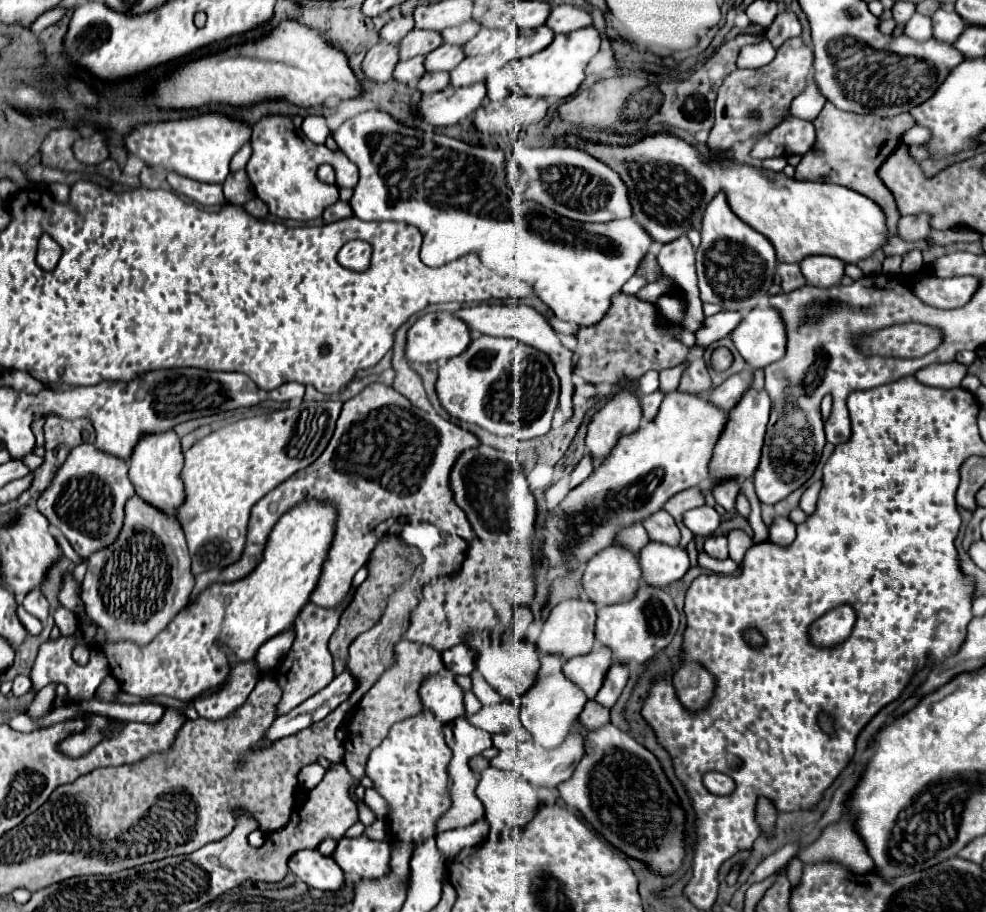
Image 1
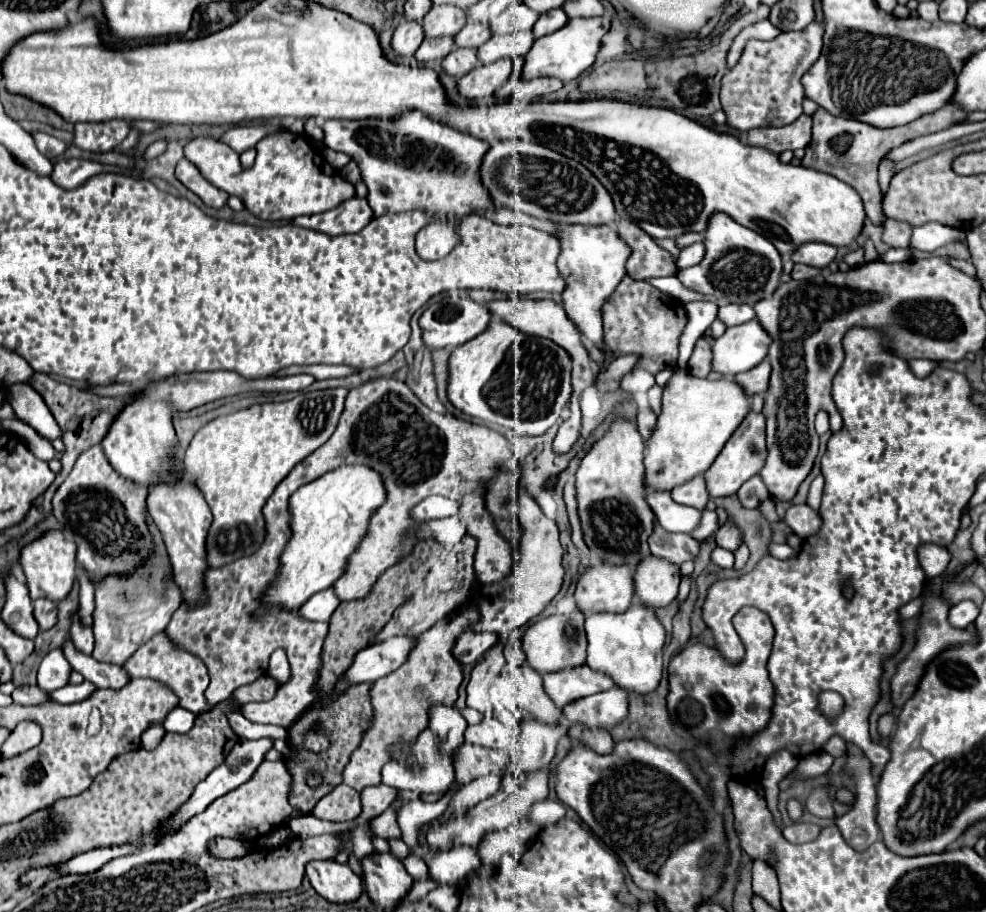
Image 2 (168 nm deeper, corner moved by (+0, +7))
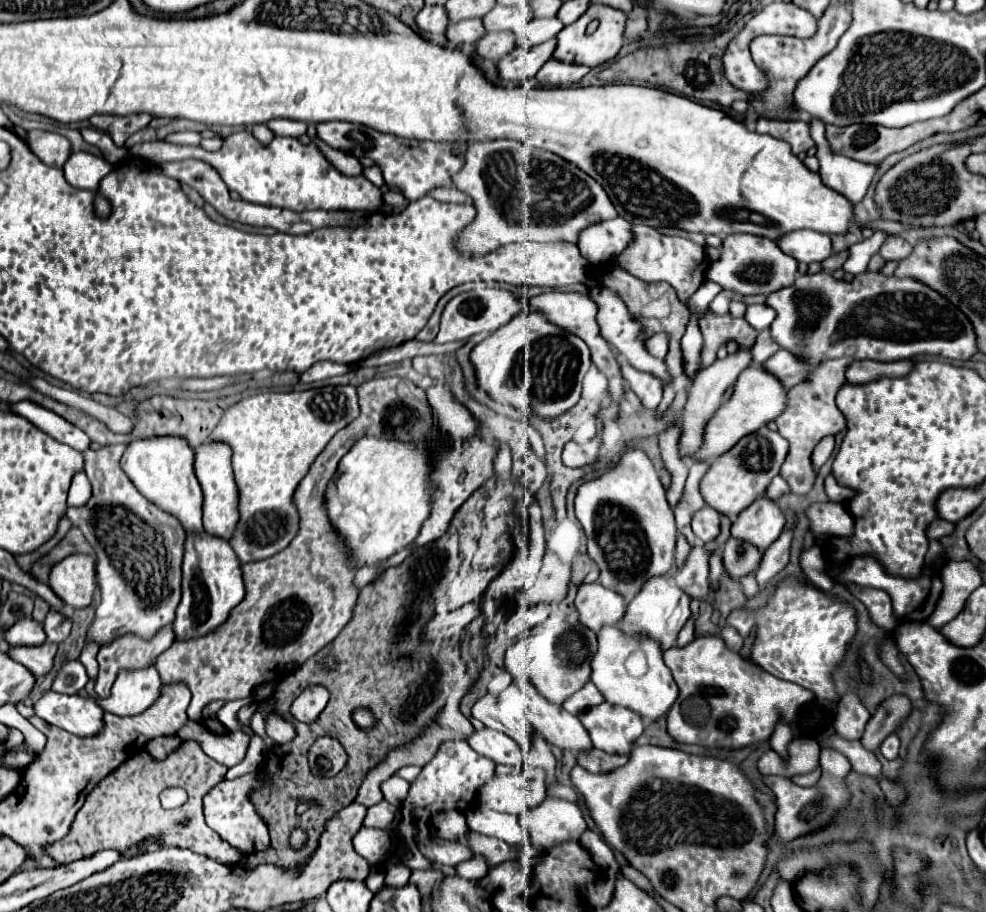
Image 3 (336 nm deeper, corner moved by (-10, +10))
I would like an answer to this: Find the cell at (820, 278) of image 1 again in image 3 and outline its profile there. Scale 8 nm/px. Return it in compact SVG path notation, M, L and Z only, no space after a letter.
M810 229L794 231L792 235L784 235L784 239L778 239L778 245L782 247L784 253L808 265L824 261L834 253L832 239L824 233L816 233Z

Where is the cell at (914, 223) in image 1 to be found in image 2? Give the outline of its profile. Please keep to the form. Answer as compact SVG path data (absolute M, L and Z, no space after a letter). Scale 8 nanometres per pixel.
M886 220L884 222L884 234L882 242L890 248L908 248L912 236L912 226L898 220Z

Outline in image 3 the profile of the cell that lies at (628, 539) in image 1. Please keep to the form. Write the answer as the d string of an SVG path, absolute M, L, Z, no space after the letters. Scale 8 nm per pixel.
M628 447L618 463L600 473L598 477L584 481L576 493L576 517L584 527L588 537L588 555L600 567L598 581L604 587L624 595L628 601L640 591L646 579L654 575L666 575L674 563L674 547L676 547L676 523L670 503L666 501L666 491L660 483L658 471L652 465L646 451L638 447Z

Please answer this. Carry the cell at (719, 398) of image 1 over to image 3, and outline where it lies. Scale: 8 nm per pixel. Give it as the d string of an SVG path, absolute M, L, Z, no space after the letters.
M782 349L778 353L774 353L762 367L768 373L772 371L772 375L780 383L784 383L786 389L790 389L790 387L798 385L800 381L804 381L806 375L808 375L808 371L810 371L810 367L806 363L800 363L792 353L782 351Z

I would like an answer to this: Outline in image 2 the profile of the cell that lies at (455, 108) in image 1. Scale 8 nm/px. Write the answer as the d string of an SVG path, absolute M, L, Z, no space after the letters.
M502 58L486 66L480 64L458 80L458 90L466 98L492 96L502 84L510 80L514 72L514 58Z

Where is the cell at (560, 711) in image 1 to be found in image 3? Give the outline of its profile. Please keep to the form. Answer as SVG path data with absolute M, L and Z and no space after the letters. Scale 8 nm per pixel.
M522 767L514 773L496 773L479 794L475 807L522 815L546 797L546 771L540 767Z

